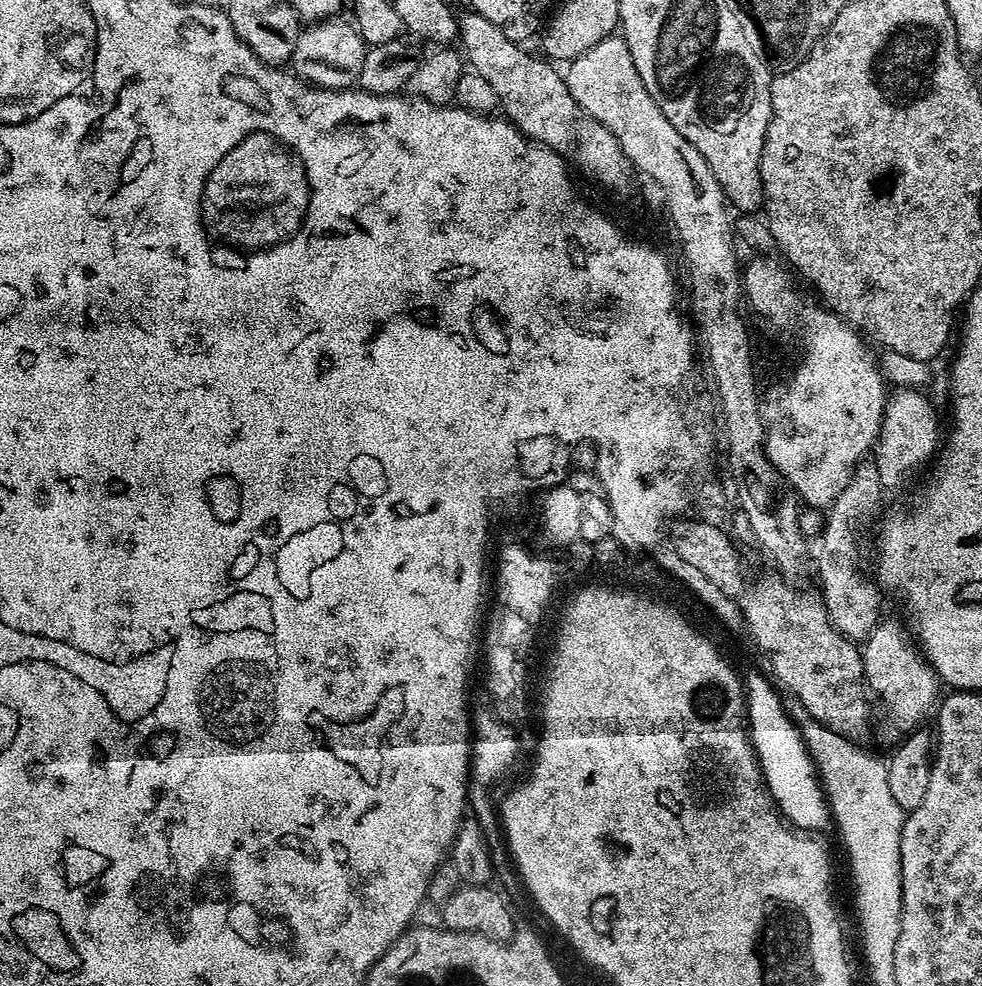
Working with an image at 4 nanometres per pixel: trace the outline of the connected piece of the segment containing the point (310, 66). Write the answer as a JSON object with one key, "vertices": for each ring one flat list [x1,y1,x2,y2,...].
{"vertices":[[324,18,305,27,294,46,290,68,305,84,317,88,351,88,362,74,366,45,355,23]]}

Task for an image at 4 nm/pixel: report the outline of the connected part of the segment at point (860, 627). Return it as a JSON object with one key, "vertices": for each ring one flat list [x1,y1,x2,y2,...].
{"vertices":[[866,455,856,464,846,489,842,490,829,507,824,530,817,539,817,546,815,543,812,550,814,570,822,584,820,594,827,607,828,617,839,632,853,642,866,640,882,616,883,591,873,579,866,580,862,558,866,524,877,519,882,495,884,489,876,457]]}

